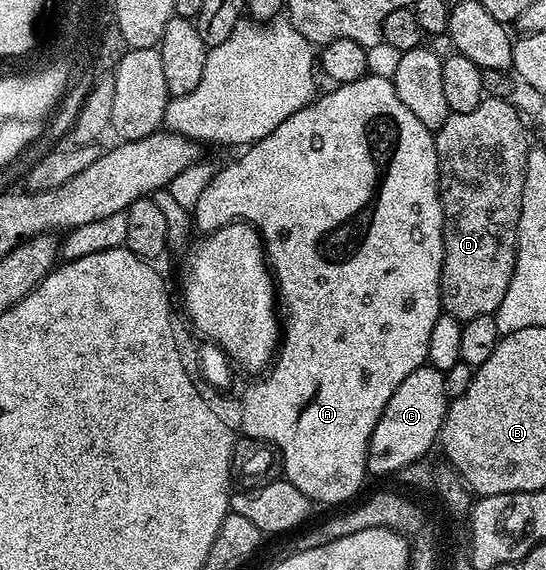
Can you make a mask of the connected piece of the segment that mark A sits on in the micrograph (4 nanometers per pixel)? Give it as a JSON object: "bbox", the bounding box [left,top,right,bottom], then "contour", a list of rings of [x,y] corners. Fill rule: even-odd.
{"bbox":[192,73,444,505],"contour":[[[367,73],[356,81],[337,84],[337,86],[330,90],[334,91],[328,92],[327,95],[319,94],[313,102],[310,102],[298,112],[292,113],[286,121],[276,126],[276,129],[274,129],[272,133],[268,133],[262,140],[256,140],[249,144],[249,146],[241,152],[243,155],[240,156],[239,159],[232,160],[227,167],[219,166],[217,170],[215,170],[212,181],[208,181],[208,189],[204,189],[204,193],[200,193],[200,201],[196,201],[196,205],[192,208],[193,226],[195,223],[195,225],[202,230],[202,233],[217,231],[218,228],[224,225],[241,221],[243,223],[249,223],[251,227],[254,227],[262,238],[262,245],[266,252],[266,261],[276,280],[276,291],[280,296],[281,306],[284,308],[284,330],[280,335],[280,346],[275,354],[274,362],[270,364],[265,374],[259,378],[263,379],[260,380],[259,383],[252,384],[251,387],[247,389],[246,396],[242,399],[241,434],[247,439],[262,439],[264,442],[272,444],[274,448],[278,450],[281,458],[286,482],[296,485],[296,489],[300,489],[300,493],[304,493],[306,498],[314,505],[318,505],[318,503],[349,504],[351,502],[349,499],[361,489],[362,482],[368,479],[366,454],[368,453],[370,438],[372,437],[372,429],[376,429],[376,421],[380,421],[380,413],[384,413],[384,405],[388,405],[388,397],[392,397],[392,393],[396,393],[396,388],[400,386],[400,381],[404,381],[404,377],[408,377],[408,373],[412,373],[417,367],[427,366],[428,340],[432,333],[432,325],[436,325],[438,316],[443,314],[442,254],[444,253],[444,241],[442,240],[442,202],[440,201],[440,189],[438,188],[438,158],[436,157],[436,145],[434,144],[435,132],[428,130],[427,127],[404,106],[404,101],[400,101],[400,97],[396,97],[393,82],[384,77]]]}

